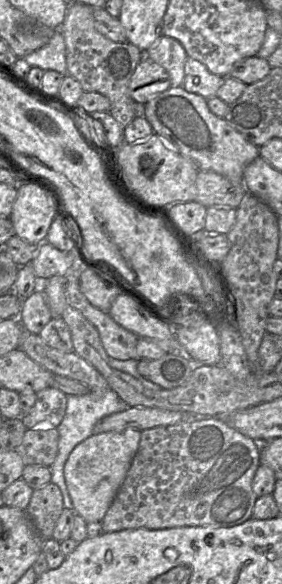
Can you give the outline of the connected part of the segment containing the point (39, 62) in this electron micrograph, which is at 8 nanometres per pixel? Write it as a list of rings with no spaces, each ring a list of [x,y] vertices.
[[[60,29],[55,30],[46,46],[23,58],[30,67],[38,67],[43,71],[53,70],[64,76],[67,75],[66,47]]]

